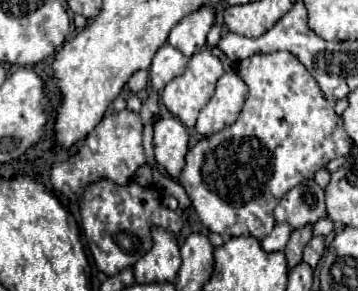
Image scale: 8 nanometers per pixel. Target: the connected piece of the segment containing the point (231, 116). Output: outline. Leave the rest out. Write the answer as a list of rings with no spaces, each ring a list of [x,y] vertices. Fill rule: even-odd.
[[[226,71],[216,85],[214,97],[208,101],[208,105],[200,111],[196,131],[200,135],[210,135],[220,131],[226,125],[232,125],[248,97],[248,85],[236,71]]]

